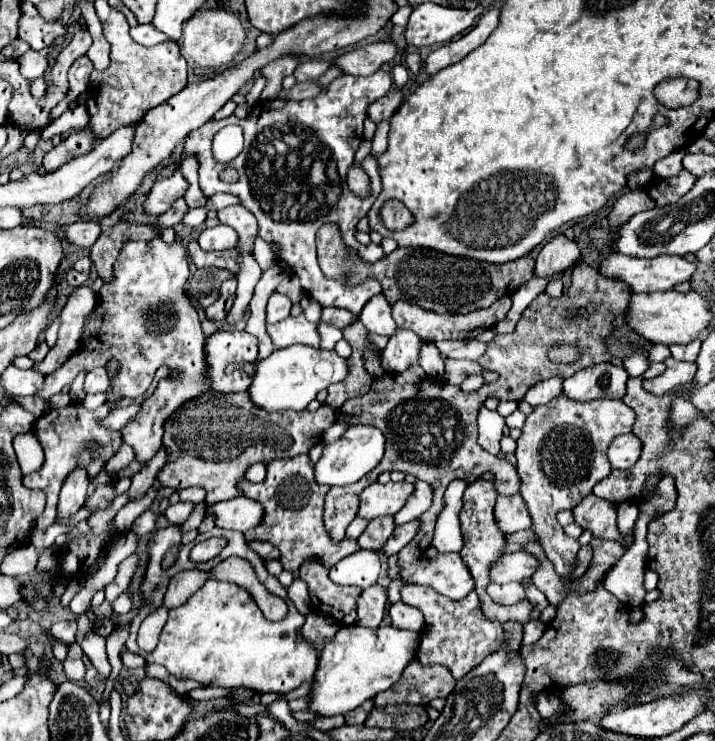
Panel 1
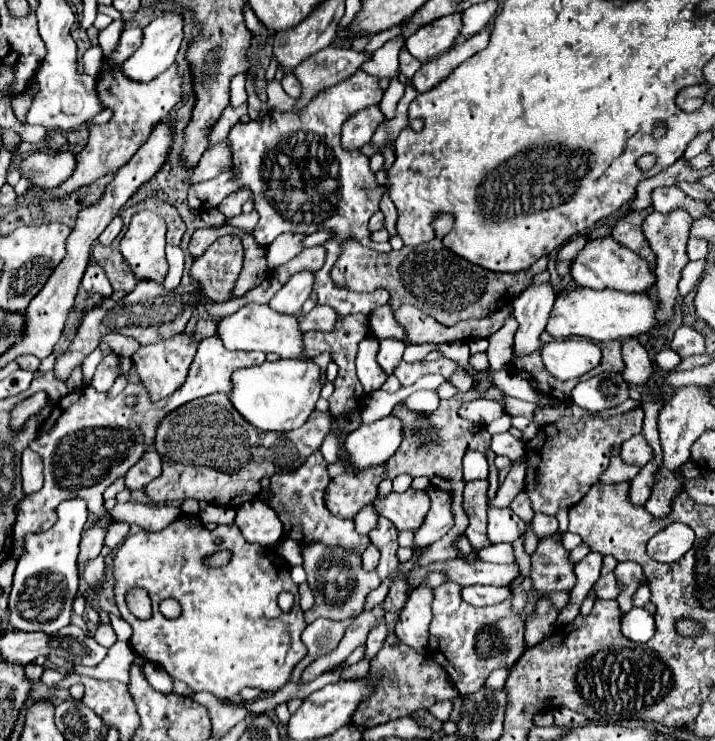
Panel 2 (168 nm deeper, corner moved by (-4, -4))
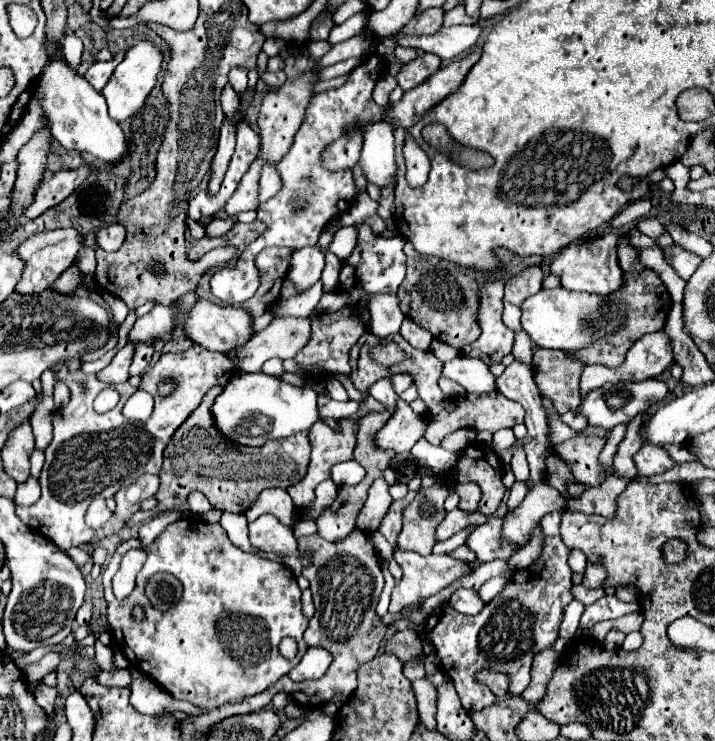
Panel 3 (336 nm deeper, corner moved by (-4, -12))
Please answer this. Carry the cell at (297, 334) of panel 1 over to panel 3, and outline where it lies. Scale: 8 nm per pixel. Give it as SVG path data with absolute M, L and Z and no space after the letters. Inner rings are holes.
M199 300L193 308L193 312L189 314L187 322L185 322L185 332L187 336L209 348L215 352L233 352L233 348L237 348L237 344L245 344L245 340L249 340L255 330L253 330L253 316L249 316L249 312L245 312L245 308L241 306L217 306L211 304L207 300Z

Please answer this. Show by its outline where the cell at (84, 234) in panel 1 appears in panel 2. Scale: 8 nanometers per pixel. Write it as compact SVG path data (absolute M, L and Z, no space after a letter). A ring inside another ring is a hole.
M115 216L115 218L111 220L111 224L109 224L109 226L107 226L107 228L105 228L98 237L99 243L103 244L103 246L113 244L113 241L117 236L119 236L122 228L123 222L121 222L121 218L119 218L119 216Z

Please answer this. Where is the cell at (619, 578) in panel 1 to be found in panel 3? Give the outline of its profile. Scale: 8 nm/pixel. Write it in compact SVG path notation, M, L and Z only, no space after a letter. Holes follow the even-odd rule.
M611 630L611 632L605 636L603 646L605 646L607 650L613 650L613 648L619 648L619 646L623 644L623 640L625 640L625 634L623 634L623 632L619 632L619 630Z

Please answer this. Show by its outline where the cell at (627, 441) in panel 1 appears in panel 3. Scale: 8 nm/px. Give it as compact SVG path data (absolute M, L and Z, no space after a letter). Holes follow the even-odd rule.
M643 444L641 450L633 456L633 462L639 476L655 476L673 466L673 460L667 456L667 452L651 444Z

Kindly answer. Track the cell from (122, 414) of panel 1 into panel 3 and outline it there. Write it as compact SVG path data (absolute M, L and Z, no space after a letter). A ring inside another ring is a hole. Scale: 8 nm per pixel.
M215 386L199 404L199 408L185 420L185 424L177 428L173 440L167 444L159 472L161 486L155 494L157 506L153 508L153 514L181 508L183 500L187 500L187 496L195 490L205 494L213 508L221 512L243 514L251 508L261 490L273 486L289 488L305 476L311 452L309 432L299 432L297 436L289 436L285 440L269 440L259 448L233 444L231 440L225 440L225 436L221 436L213 424L211 406L215 394L221 390L221 386Z

